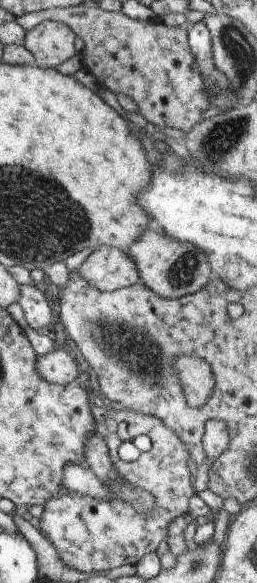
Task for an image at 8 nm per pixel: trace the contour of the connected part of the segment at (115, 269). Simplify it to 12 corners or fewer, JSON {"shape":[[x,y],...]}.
{"shape":[[94,249],[77,272],[90,286],[112,292],[140,282],[125,250]]}

